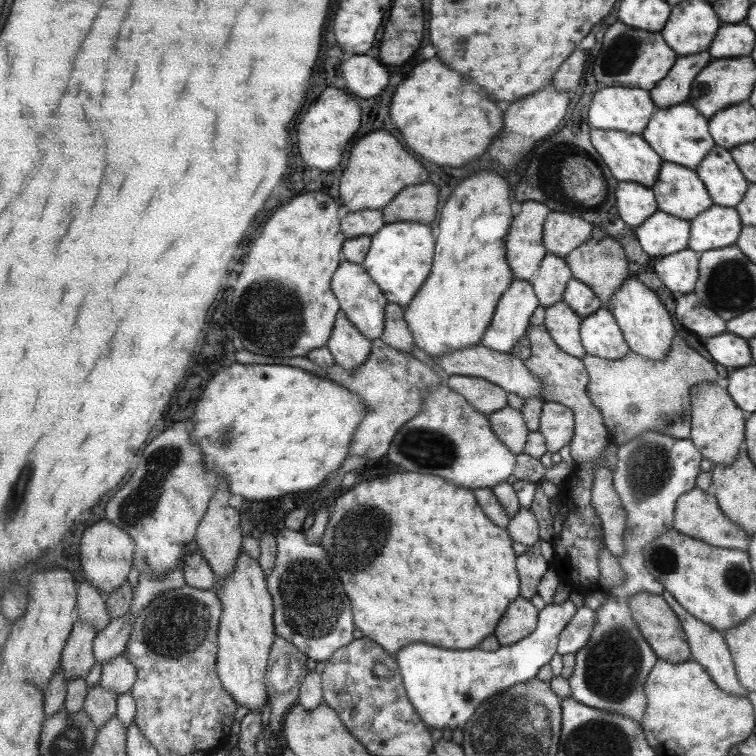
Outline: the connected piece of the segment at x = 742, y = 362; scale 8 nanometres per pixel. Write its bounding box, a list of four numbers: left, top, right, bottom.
[708,332,752,368]

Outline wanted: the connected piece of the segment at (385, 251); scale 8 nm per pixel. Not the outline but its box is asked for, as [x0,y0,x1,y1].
[361,221,434,309]

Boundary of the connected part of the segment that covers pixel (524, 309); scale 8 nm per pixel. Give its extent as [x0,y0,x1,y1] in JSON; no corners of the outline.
[480,279,539,352]

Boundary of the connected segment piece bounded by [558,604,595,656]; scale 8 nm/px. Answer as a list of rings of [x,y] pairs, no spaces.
[[[580,604],[570,624],[562,632],[559,638],[558,652],[563,654],[575,654],[589,641],[591,630],[595,621],[595,611]]]

